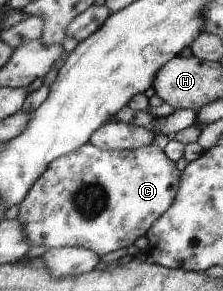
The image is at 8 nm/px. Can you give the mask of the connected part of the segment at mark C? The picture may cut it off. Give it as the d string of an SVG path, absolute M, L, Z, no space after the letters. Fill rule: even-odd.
M88 142L74 148L70 153L62 154L55 157L46 166L42 174L39 175L29 190L25 193L23 200L19 203L19 212L16 219L23 227L27 242L31 246L44 246L47 249L51 247L83 247L92 250L98 257L119 248L126 248L130 246L136 238L144 236L147 229L169 208L173 197L176 195L178 189L180 171L176 167L176 163L167 158L163 151L157 148L153 143L150 145L139 147L133 150L101 150Z

